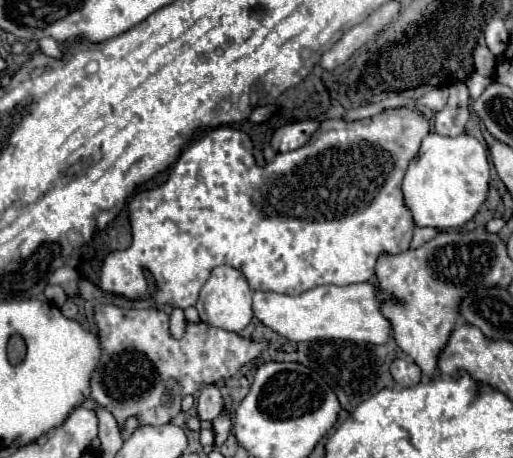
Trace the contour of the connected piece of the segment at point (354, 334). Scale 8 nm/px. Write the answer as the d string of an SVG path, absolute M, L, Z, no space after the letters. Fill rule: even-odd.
M373 282L351 286L317 286L299 296L255 292L253 312L265 326L295 342L325 338L387 344L391 338L391 324L387 324L387 318L381 312L381 300L377 298L377 292L377 284Z

